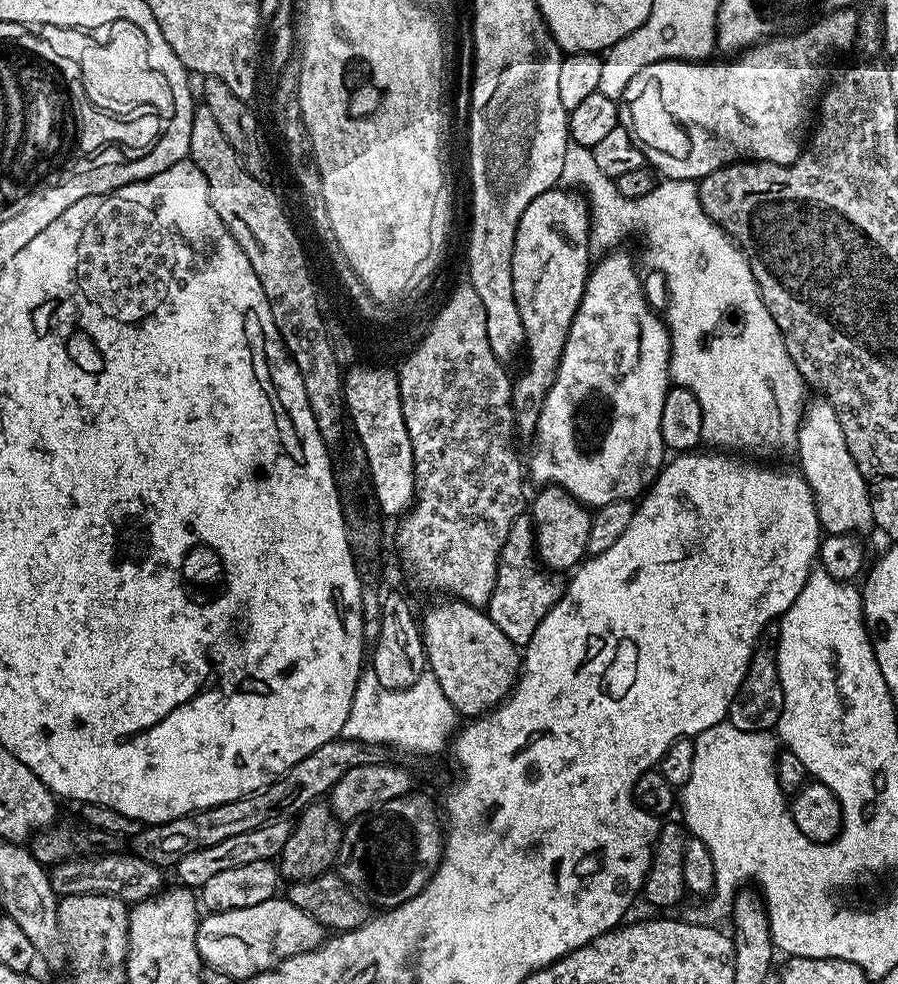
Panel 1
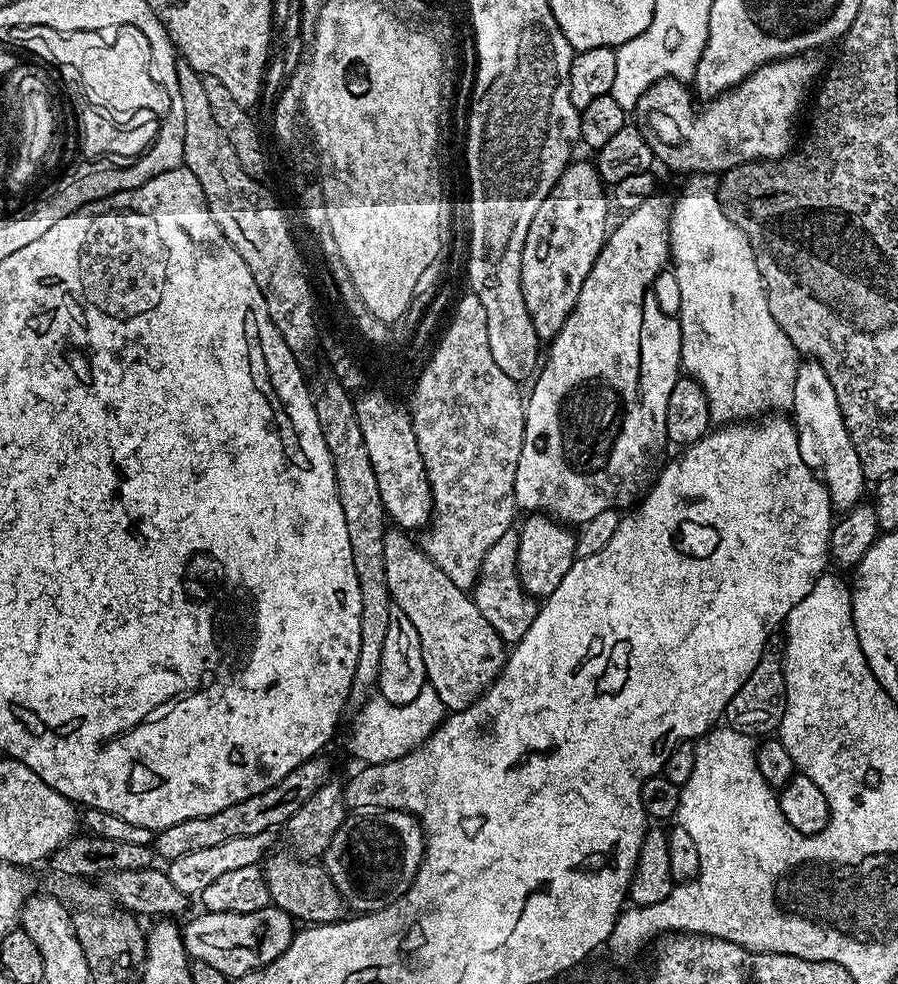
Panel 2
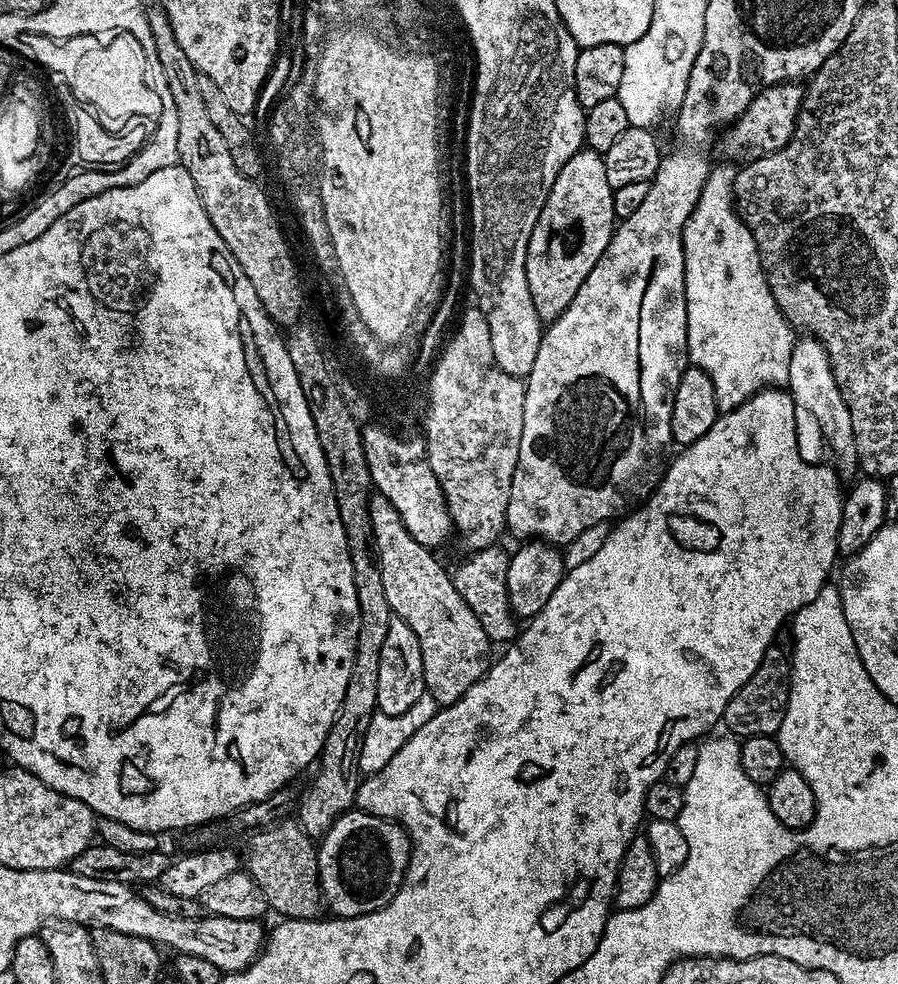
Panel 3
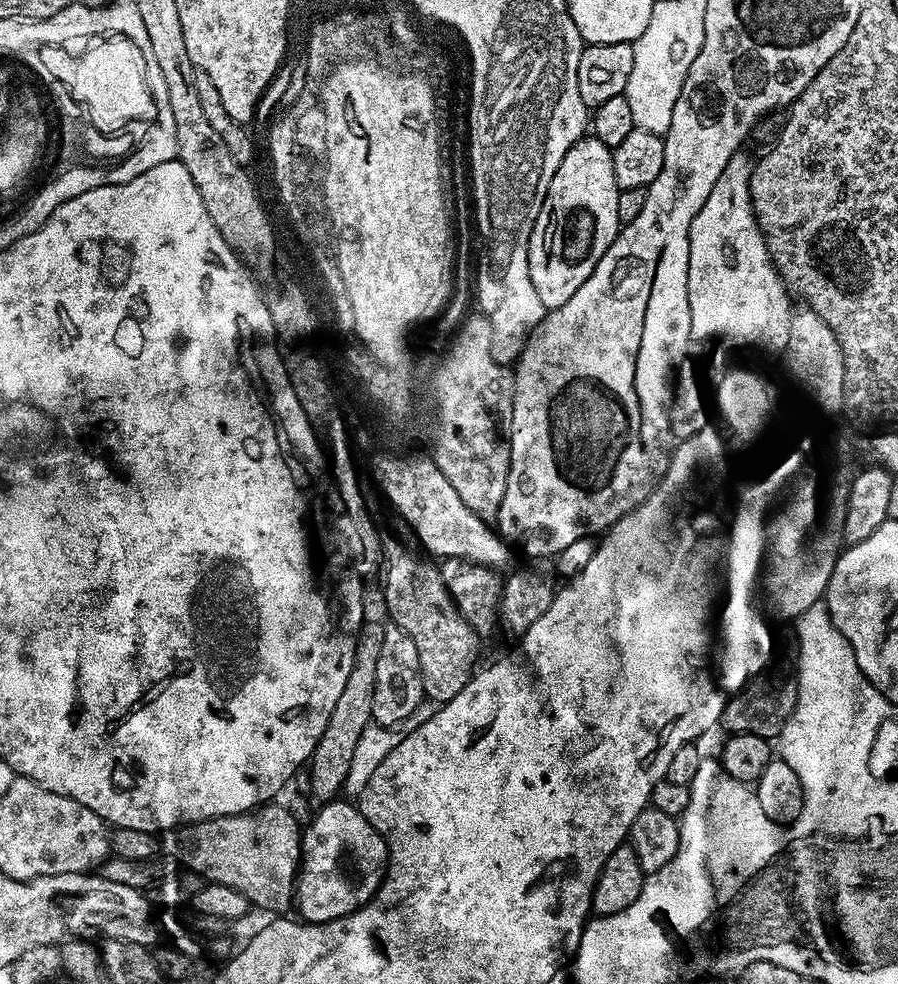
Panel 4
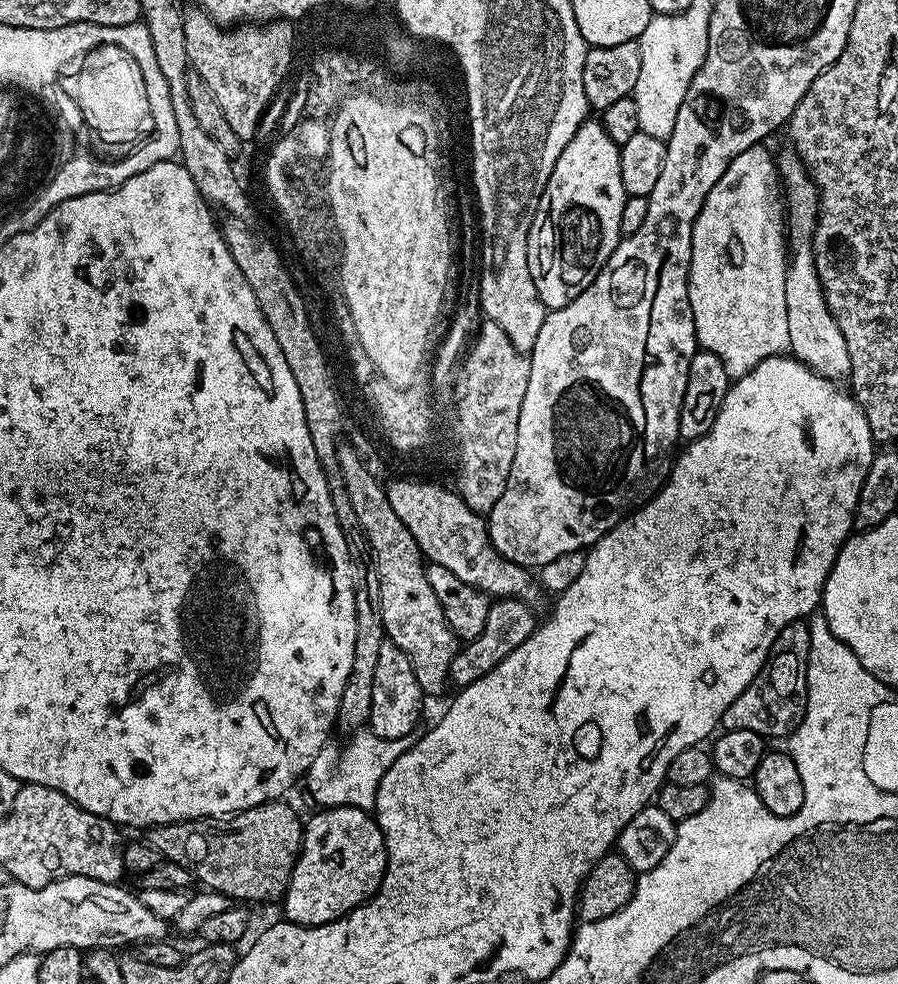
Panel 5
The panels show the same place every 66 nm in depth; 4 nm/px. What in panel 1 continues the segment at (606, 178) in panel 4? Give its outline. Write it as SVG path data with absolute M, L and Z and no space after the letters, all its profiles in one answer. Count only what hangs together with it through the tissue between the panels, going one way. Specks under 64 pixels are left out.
M557 186L538 194L530 206L522 213L518 222L518 234L512 255L512 277L514 278L514 302L518 302L518 314L522 318L524 346L528 356L528 373L512 385L512 411L516 414L516 426L521 437L531 437L536 431L536 423L548 393L554 382L556 371L570 334L570 326L578 306L582 302L584 283L590 271L590 209L588 201L579 191Z

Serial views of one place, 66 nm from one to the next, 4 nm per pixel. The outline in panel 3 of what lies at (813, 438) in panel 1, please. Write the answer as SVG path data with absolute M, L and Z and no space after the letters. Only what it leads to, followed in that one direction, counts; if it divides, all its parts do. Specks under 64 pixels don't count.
M815 338L797 339L792 345L790 354L790 374L787 391L792 393L797 409L801 413L809 412L814 423L820 427L828 448L832 451L834 467L841 477L855 477L858 472L856 459L856 443L854 442L854 422L850 422L850 410L842 398L842 390L838 390L838 382L834 378L834 370L830 366L830 358L820 341Z

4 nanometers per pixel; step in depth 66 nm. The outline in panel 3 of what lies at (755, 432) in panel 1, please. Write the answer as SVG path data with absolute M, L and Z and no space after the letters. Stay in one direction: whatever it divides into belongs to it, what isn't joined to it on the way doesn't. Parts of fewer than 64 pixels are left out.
M720 162L709 173L708 187L696 203L684 227L684 300L688 303L688 360L701 368L714 382L714 394L721 410L736 408L756 392L765 388L787 385L790 374L790 354L794 329L778 310L774 294L764 277L754 234L742 222L732 199L732 187L737 169L731 163Z

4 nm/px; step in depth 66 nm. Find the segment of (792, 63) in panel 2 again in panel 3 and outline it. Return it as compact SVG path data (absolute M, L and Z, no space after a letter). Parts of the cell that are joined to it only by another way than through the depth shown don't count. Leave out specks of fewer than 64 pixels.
M785 82L761 88L739 120L719 133L718 144L720 140L720 152L724 155L721 157L728 162L747 162L786 147L792 140L800 103L804 101L805 89L800 87L799 83Z

